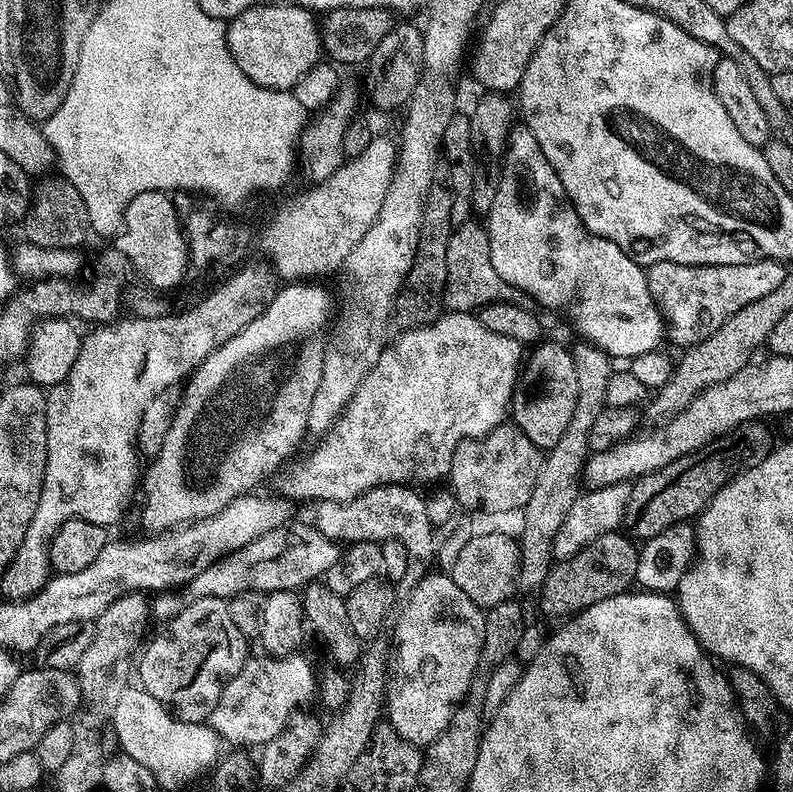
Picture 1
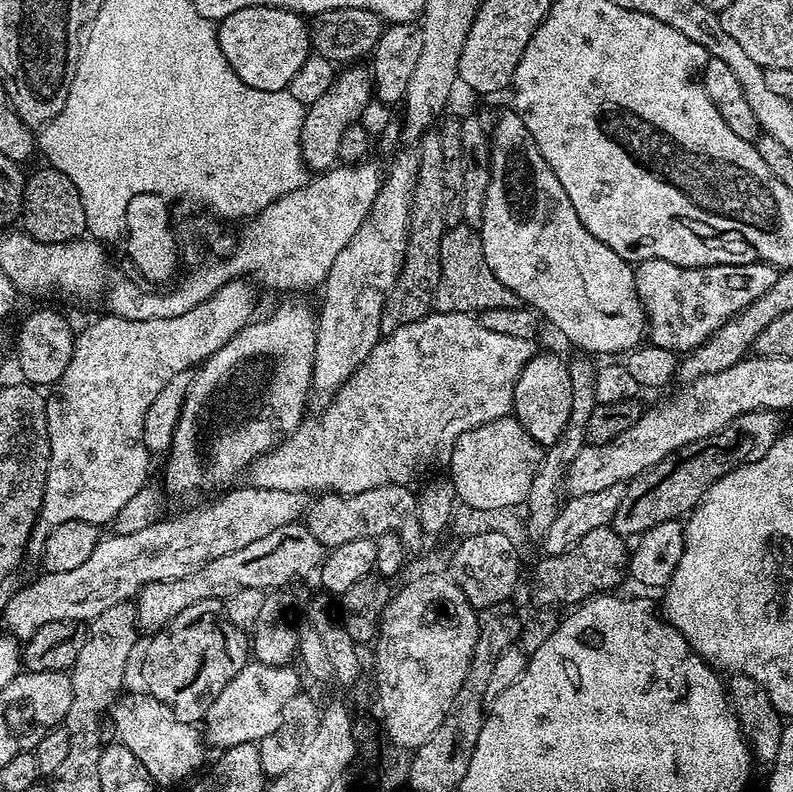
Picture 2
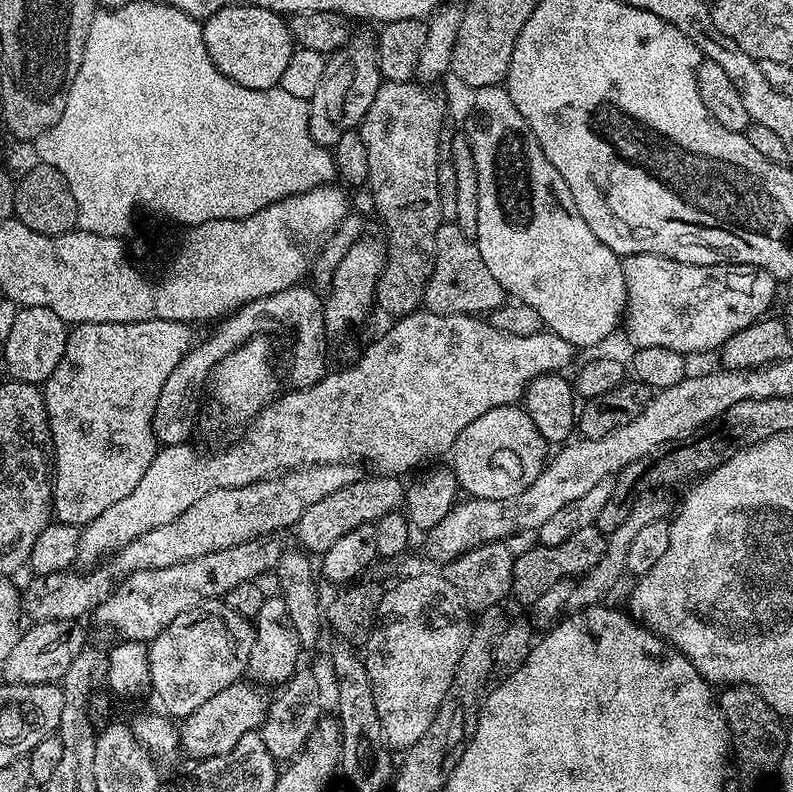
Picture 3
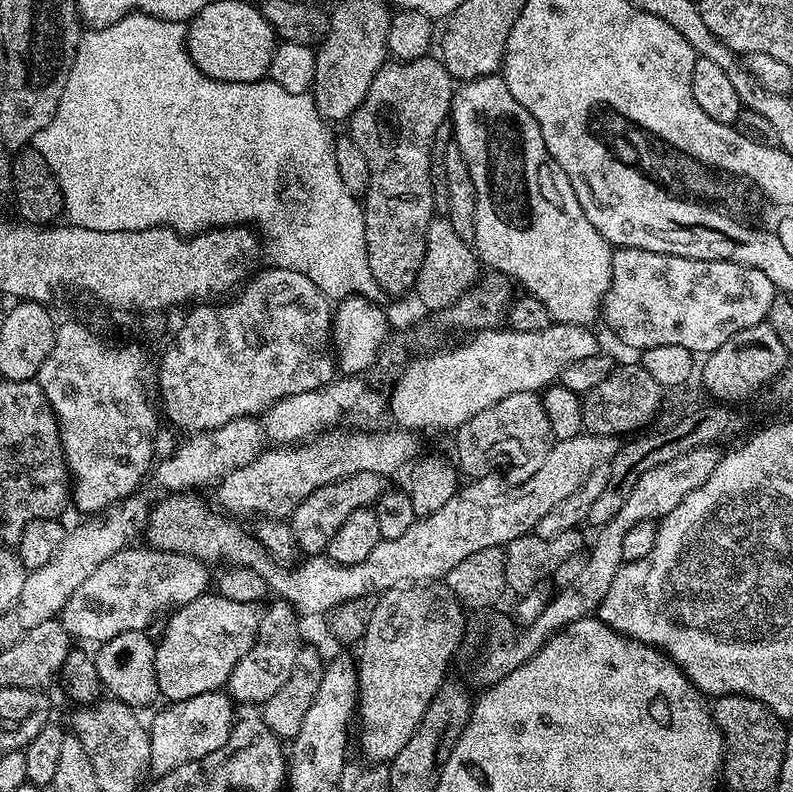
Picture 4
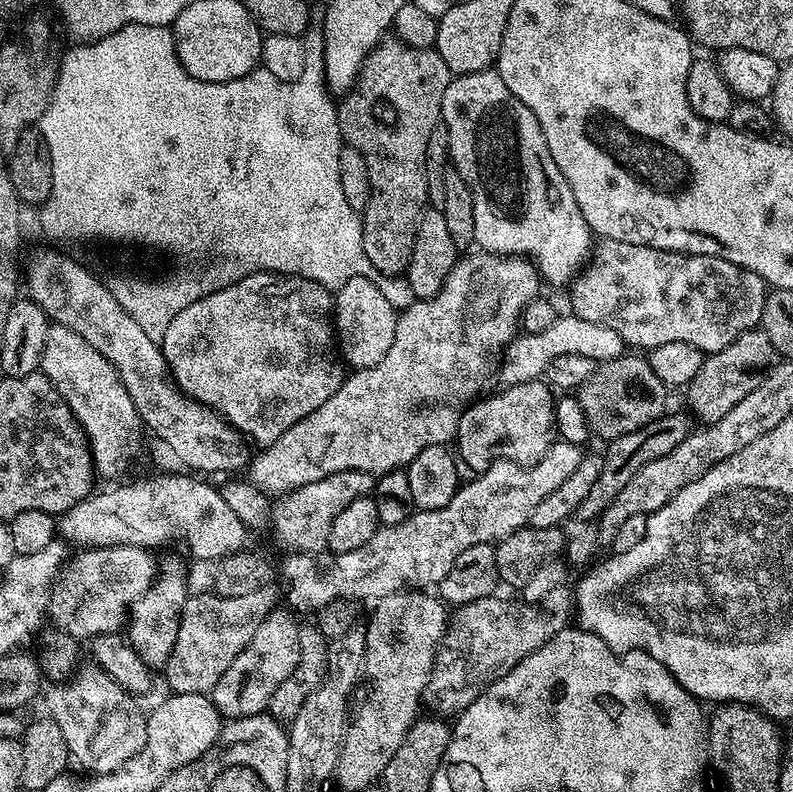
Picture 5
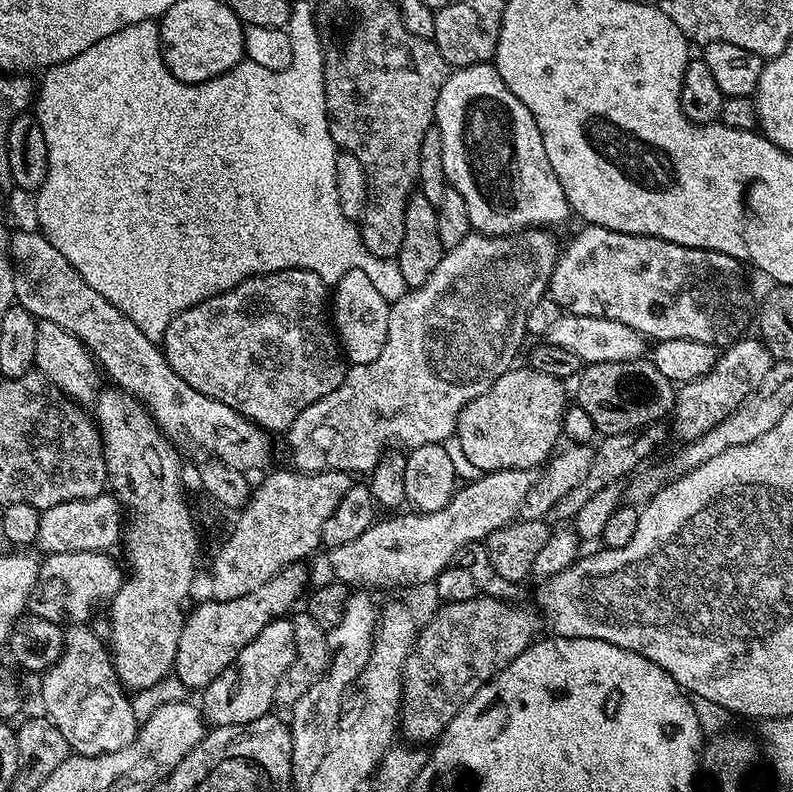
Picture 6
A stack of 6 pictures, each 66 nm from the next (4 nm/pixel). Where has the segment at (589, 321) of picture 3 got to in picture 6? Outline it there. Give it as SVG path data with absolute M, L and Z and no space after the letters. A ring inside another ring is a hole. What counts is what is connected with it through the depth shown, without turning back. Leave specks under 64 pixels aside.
M495 63L475 64L449 71L438 94L434 126L442 134L442 166L451 188L462 194L473 229L485 236L510 236L530 228L560 224L570 216L568 199L546 158L542 134L526 106L502 82Z

